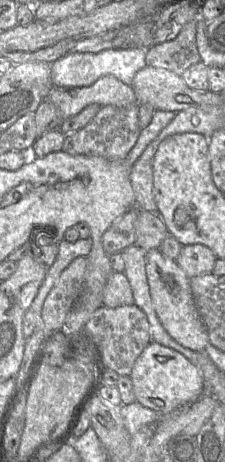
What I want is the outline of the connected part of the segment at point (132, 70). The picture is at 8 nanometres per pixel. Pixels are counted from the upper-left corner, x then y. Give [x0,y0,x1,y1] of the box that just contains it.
[51,48,146,88]

